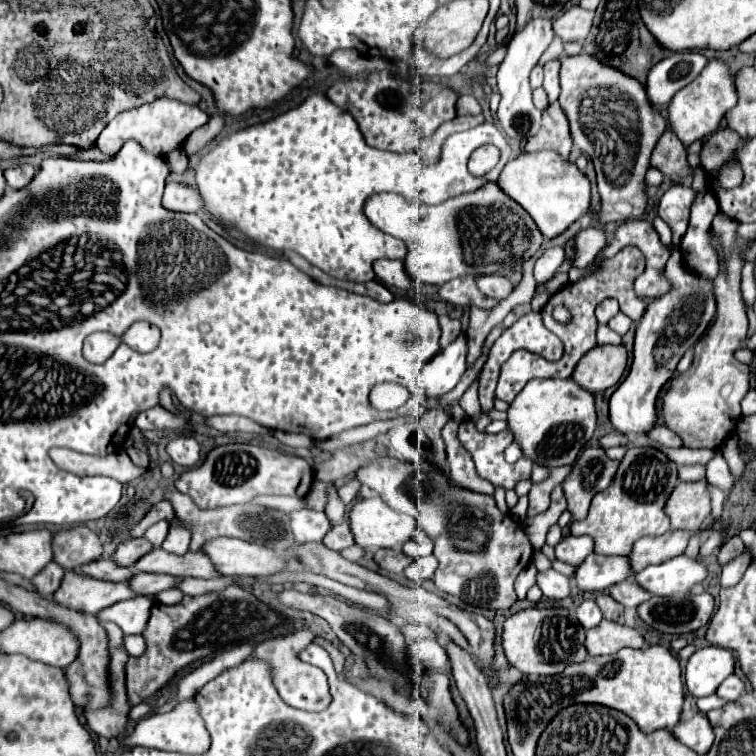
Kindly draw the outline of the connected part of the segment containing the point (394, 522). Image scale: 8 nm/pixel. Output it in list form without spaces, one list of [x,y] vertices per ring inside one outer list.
[[[378,495],[356,501],[350,507],[348,517],[354,541],[364,549],[402,547],[416,529],[412,517],[398,515]]]

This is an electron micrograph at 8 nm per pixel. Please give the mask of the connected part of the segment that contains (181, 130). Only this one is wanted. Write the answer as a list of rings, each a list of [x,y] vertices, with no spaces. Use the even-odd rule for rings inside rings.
[[[156,99],[152,103],[146,103],[142,107],[136,109],[128,109],[122,111],[120,115],[116,115],[106,127],[104,131],[98,135],[96,139],[96,147],[106,153],[106,155],[116,155],[116,151],[122,149],[122,145],[130,139],[138,141],[148,153],[156,155],[156,157],[164,157],[166,153],[174,151],[176,147],[182,147],[182,143],[186,141],[186,137],[202,127],[206,123],[206,113],[196,107],[196,105],[186,105],[186,103],[178,103],[174,99]]]

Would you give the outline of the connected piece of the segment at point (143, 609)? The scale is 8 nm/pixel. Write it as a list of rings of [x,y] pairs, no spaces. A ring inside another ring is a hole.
[[[144,597],[120,601],[120,603],[114,603],[112,607],[106,607],[104,611],[100,611],[98,621],[116,623],[126,635],[142,633],[146,623],[148,623],[150,607],[152,607],[152,601],[144,599]]]

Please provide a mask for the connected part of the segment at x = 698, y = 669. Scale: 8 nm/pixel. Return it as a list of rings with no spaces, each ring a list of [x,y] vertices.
[[[704,647],[698,649],[686,663],[684,681],[686,689],[694,697],[712,695],[718,685],[734,673],[734,657],[728,649],[722,647]]]

